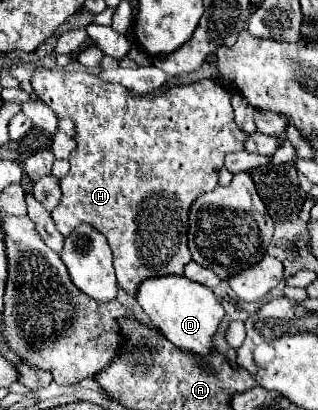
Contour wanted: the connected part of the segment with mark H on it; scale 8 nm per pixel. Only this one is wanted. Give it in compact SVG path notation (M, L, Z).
M35 67L33 75L31 75L31 85L35 89L35 93L45 99L45 103L59 115L65 119L71 119L75 123L75 143L77 149L69 155L69 163L71 169L69 173L59 181L63 197L59 201L59 205L51 211L51 217L59 229L61 235L69 235L79 223L91 223L97 231L101 231L107 241L109 247L113 251L113 267L117 273L117 283L129 293L135 295L137 293L137 285L147 279L147 277L157 277L157 275L181 275L183 267L191 261L191 253L187 249L187 227L189 227L189 207L195 203L195 199L207 191L213 191L219 185L219 169L223 169L225 163L225 155L235 153L235 151L243 151L245 149L245 141L249 137L249 133L245 133L233 119L233 109L231 109L231 93L217 81L213 79L201 79L197 83L191 85L183 85L183 87L171 87L159 95L145 95L145 97L135 97L133 93L129 93L125 87L117 85L117 83L107 83L103 79L99 79L97 75L81 69L81 71L65 71L65 69L49 69L49 67Z

